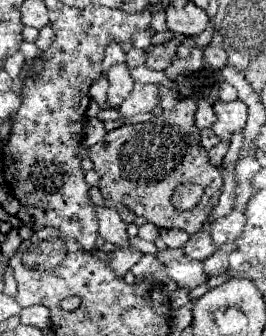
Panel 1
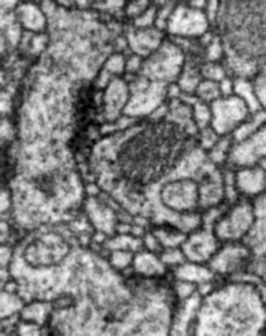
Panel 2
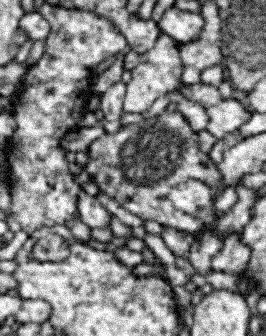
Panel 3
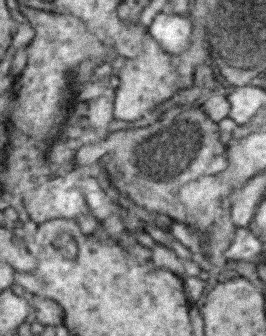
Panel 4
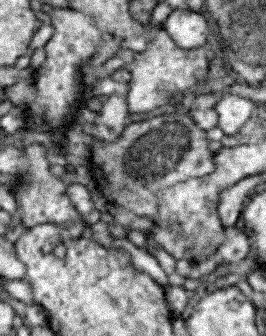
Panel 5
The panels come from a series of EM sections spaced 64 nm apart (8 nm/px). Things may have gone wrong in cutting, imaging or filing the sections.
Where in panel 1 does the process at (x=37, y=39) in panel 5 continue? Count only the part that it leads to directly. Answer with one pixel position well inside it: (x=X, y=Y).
(x=34, y=13)

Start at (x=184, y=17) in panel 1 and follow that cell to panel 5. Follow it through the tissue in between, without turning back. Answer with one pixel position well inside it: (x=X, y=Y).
(x=190, y=31)

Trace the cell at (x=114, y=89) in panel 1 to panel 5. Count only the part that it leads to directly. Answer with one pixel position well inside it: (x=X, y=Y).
(x=112, y=121)

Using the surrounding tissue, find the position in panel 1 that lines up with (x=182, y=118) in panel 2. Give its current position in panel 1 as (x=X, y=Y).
(x=183, y=119)

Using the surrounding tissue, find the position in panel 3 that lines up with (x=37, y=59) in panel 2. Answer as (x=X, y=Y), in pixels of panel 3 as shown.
(x=37, y=61)

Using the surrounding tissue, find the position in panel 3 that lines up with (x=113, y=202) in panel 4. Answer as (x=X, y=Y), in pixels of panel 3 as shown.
(x=102, y=208)

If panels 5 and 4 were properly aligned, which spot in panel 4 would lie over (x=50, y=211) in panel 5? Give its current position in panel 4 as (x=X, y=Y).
(x=59, y=207)

